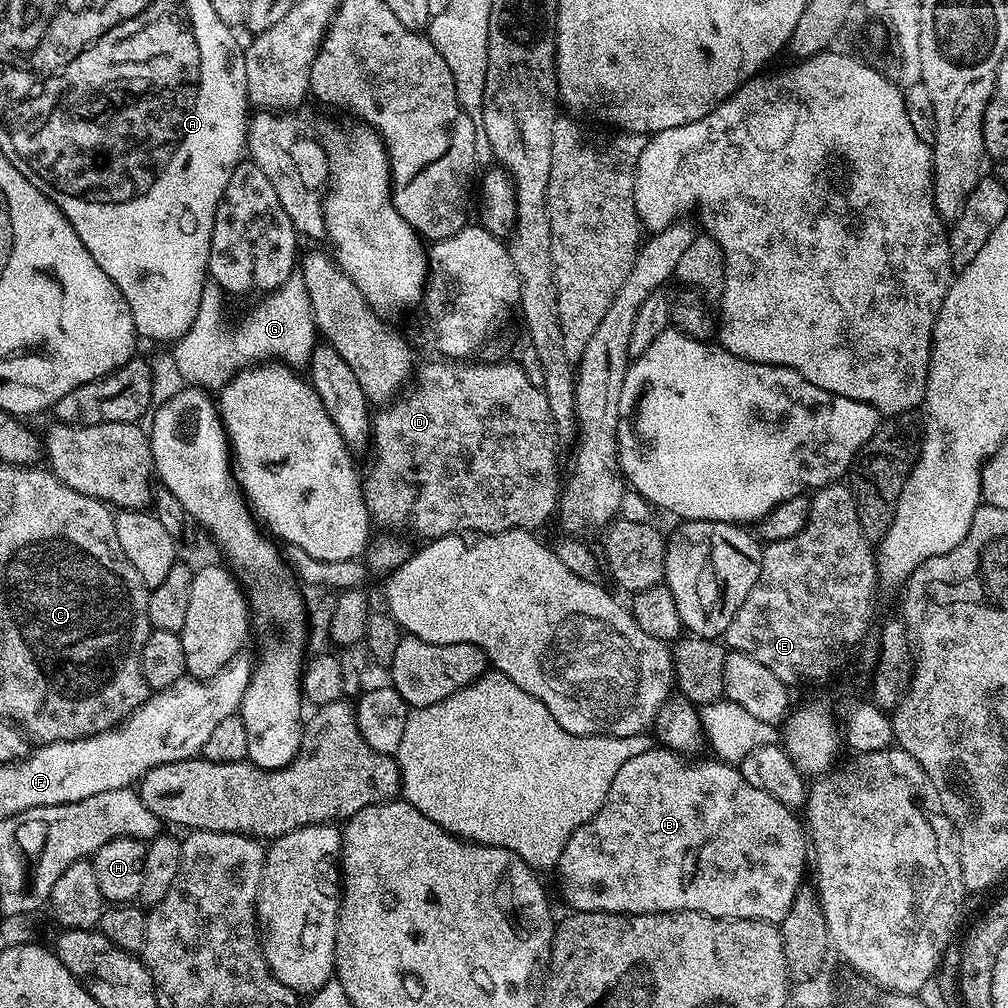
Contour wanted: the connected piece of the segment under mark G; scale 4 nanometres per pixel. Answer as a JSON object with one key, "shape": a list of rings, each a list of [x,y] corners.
{"shape":[[[293,274],[281,288],[267,293],[261,299],[264,301],[233,332],[224,325],[224,299],[226,296],[219,284],[205,283],[198,318],[194,318],[187,334],[175,341],[172,356],[176,359],[176,372],[185,385],[219,390],[237,372],[257,362],[307,365],[318,343],[318,333],[310,296],[306,294],[304,279],[299,274]]]}

